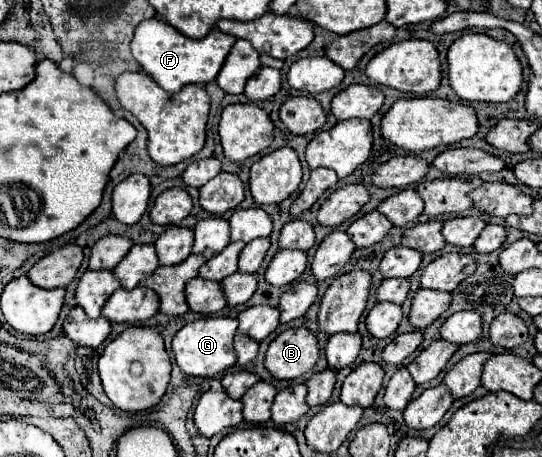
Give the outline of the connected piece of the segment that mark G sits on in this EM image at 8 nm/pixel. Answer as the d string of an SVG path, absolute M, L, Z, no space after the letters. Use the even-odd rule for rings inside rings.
M201 318L185 324L173 338L173 352L179 368L191 376L215 376L231 366L235 366L237 356L233 350L233 336L237 332L235 318Z

